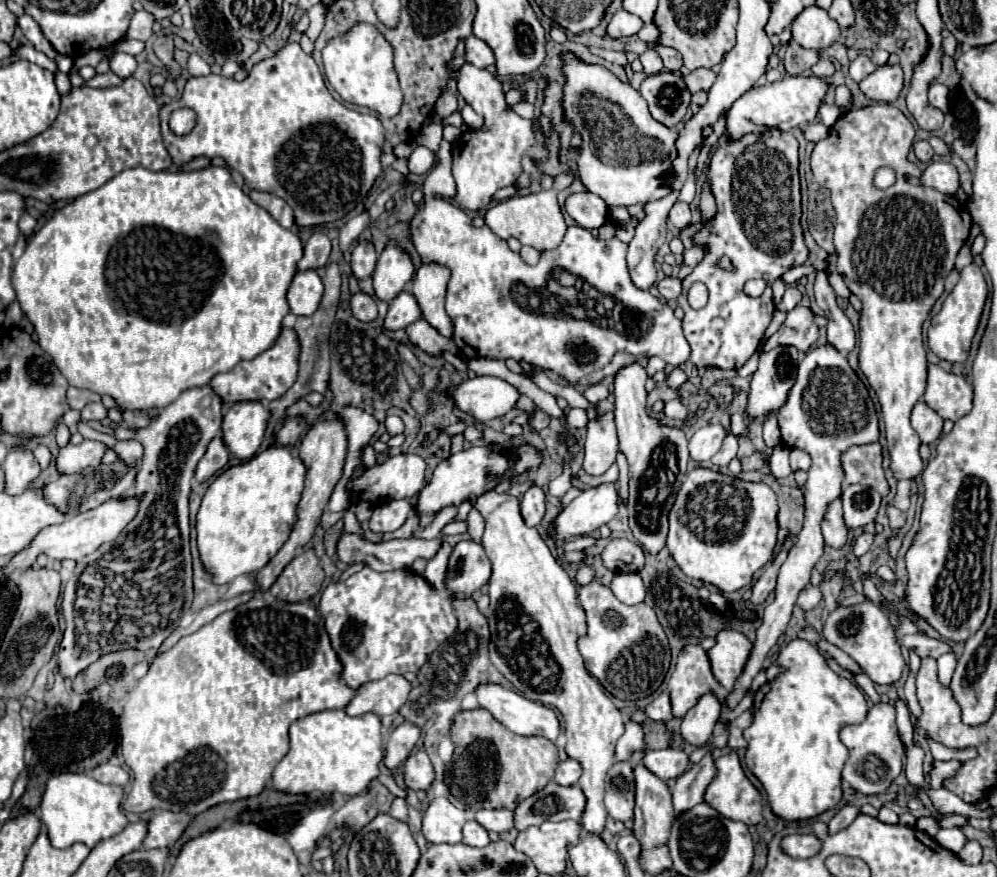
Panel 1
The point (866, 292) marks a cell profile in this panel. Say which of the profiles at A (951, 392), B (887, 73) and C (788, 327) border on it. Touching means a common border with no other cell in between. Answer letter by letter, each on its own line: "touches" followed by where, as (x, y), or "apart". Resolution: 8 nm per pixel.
A: touches (926, 381)
B: touches (882, 101)
C: apart

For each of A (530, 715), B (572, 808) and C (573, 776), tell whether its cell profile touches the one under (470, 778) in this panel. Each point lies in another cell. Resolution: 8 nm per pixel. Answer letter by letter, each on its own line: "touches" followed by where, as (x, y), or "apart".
A: touches (515, 732)
B: touches (532, 794)
C: touches (555, 768)

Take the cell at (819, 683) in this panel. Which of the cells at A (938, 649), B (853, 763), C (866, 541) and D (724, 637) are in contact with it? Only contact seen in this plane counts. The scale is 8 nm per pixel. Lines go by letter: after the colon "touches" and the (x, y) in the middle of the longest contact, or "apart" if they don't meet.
A: apart
B: touches (844, 744)
C: apart
D: apart

